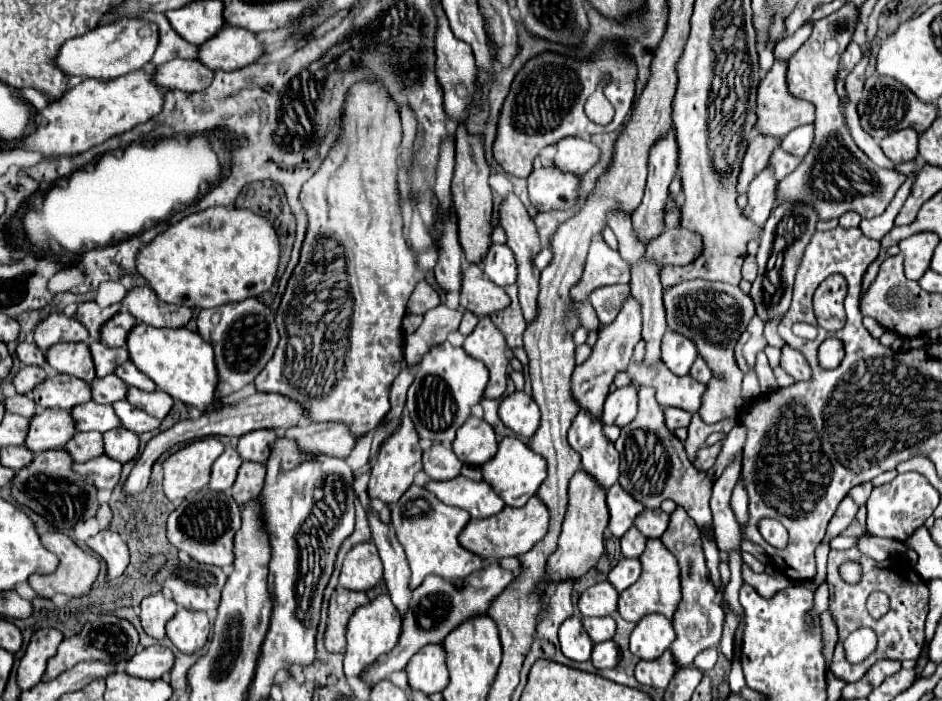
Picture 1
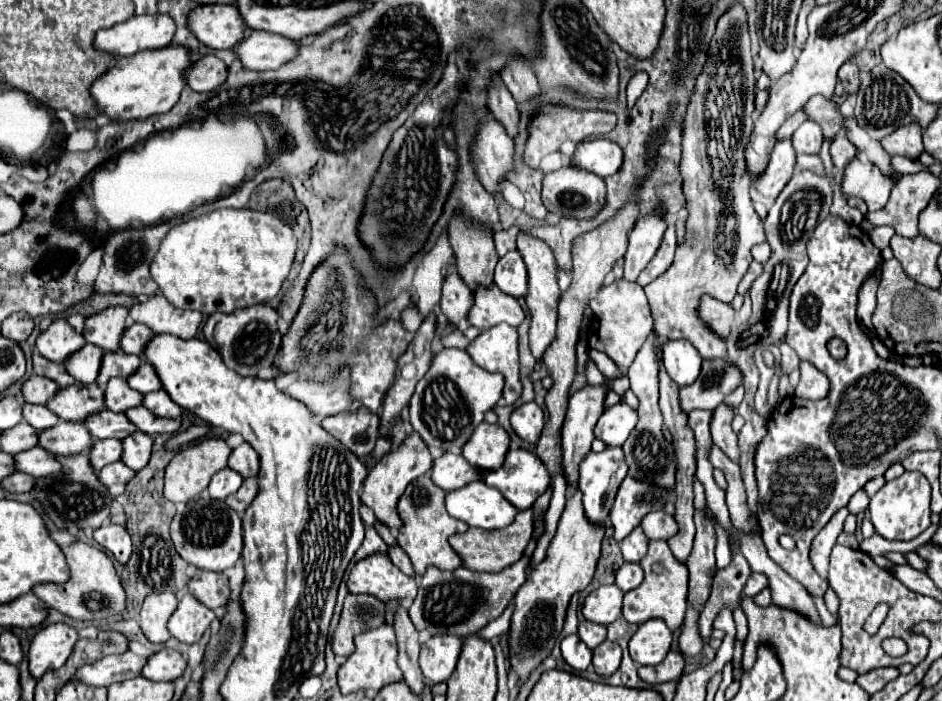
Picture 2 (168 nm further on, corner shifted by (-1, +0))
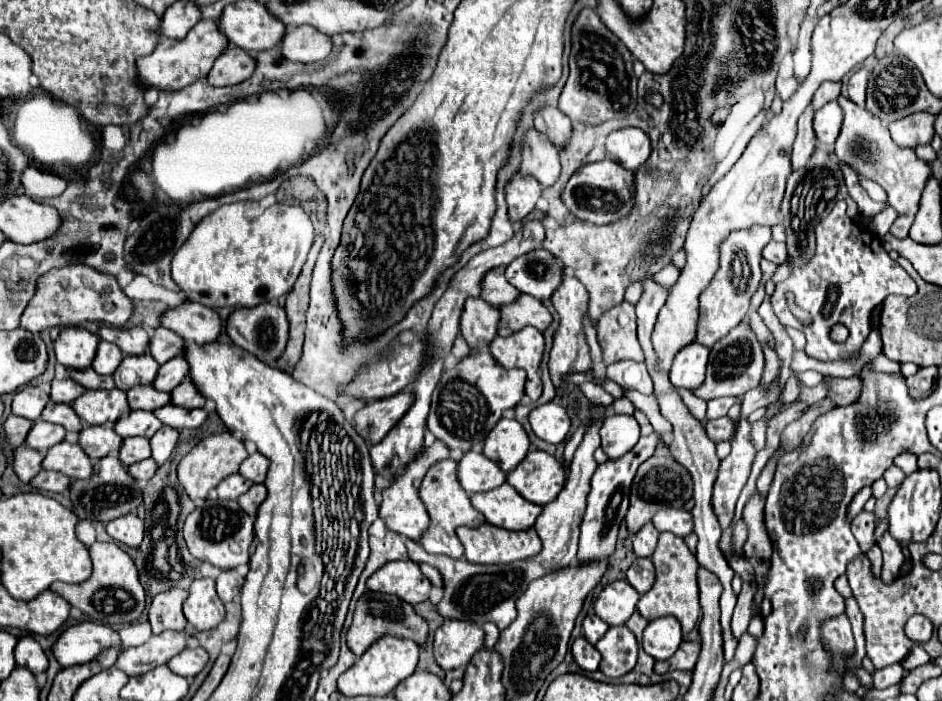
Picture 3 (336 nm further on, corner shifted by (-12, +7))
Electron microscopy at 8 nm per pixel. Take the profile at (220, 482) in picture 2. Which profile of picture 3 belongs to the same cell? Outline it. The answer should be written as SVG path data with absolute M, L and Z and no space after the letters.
M234 473L234 475L226 477L224 481L220 481L220 485L216 487L216 491L218 491L218 497L220 497L220 499L238 499L238 497L244 495L250 487L252 487L250 481L242 479L240 473Z

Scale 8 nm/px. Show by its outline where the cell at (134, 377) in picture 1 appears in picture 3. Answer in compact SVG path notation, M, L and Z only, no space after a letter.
M174 357L174 361L168 361L160 367L158 377L154 381L154 387L158 391L166 391L170 393L176 385L180 385L190 373L190 365L184 357Z

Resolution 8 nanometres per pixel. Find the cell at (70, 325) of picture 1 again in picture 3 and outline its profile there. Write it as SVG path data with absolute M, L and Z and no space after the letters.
M62 329L60 337L54 343L56 359L68 369L88 369L96 357L98 339L86 329Z

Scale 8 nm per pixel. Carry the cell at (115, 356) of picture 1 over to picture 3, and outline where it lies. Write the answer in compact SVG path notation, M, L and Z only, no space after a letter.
M144 353L142 357L124 357L122 365L114 373L116 387L126 391L134 385L152 385L158 373L158 363L150 357L150 353Z

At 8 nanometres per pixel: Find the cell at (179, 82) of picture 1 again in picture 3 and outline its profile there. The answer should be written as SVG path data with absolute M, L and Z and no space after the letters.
M230 45L214 61L214 67L208 73L208 83L212 87L238 85L238 83L246 81L248 77L252 77L254 69L256 69L256 59L248 51L244 51L236 45Z

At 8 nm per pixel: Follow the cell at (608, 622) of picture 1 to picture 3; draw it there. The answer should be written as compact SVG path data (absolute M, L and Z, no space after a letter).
M590 613L586 619L584 619L584 623L582 623L582 629L584 629L584 637L594 645L604 633L606 633L606 629L608 629L608 625L598 617L598 615L594 615L594 613Z

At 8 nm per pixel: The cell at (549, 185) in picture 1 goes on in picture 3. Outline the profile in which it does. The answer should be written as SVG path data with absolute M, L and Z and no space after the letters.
M614 159L586 163L566 183L566 187L562 191L562 201L576 219L582 219L582 221L588 221L588 223L594 223L594 225L616 223L622 217L630 215L630 211L636 207L636 201L634 201L634 171L624 169Z

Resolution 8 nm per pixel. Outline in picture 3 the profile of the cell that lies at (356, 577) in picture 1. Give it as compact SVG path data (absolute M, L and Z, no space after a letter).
M392 561L376 571L366 585L372 591L396 595L412 605L428 601L432 589L432 583L422 575L420 565L414 561Z

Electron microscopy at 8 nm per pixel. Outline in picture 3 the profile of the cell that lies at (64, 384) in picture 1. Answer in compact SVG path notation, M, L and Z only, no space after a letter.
M88 389L78 401L74 401L76 415L84 421L84 425L104 425L116 423L122 415L128 415L132 409L126 401L126 393L120 389L112 391L92 391Z

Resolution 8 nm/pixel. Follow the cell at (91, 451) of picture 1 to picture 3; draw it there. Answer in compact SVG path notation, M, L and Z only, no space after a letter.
M128 437L124 439L124 445L120 449L120 461L124 467L130 467L132 463L150 459L150 441L142 437Z

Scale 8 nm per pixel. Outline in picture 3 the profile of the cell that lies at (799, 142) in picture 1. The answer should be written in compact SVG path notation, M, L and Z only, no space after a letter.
M828 101L814 115L814 131L820 143L834 145L840 133L840 125L842 125L842 109L836 101Z

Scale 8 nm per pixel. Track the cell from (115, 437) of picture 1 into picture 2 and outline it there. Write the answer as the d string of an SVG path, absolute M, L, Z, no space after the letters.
M137 430L135 434L127 436L121 444L123 444L121 462L127 464L129 468L133 468L133 470L141 470L141 468L149 462L151 446L153 446L151 436L147 436L147 434L143 434L143 432Z

